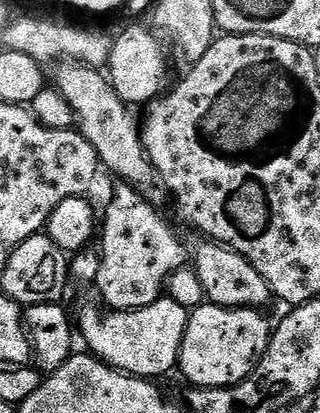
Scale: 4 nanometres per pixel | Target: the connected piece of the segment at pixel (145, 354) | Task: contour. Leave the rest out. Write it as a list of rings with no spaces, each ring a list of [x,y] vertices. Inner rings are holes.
[[[160,297],[153,305],[136,311],[113,311],[104,313],[98,306],[87,307],[77,317],[77,331],[87,342],[86,350],[102,363],[138,379],[159,381],[162,375],[176,370],[181,353],[181,341],[185,337],[189,311],[177,301]]]

